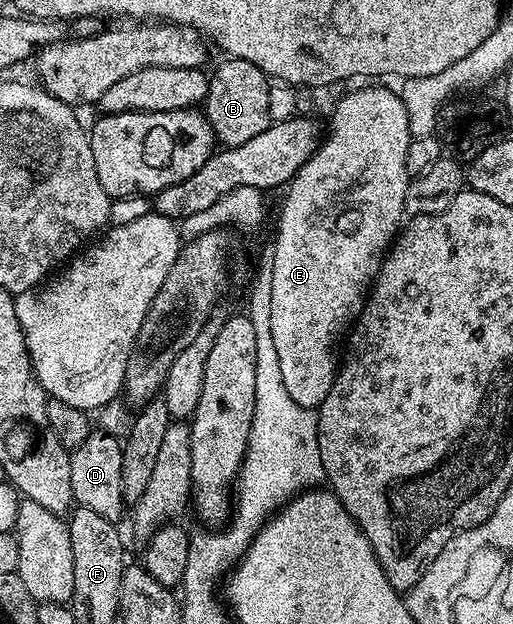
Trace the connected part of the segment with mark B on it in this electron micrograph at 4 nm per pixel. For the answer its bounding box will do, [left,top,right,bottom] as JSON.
[205,57,273,149]

